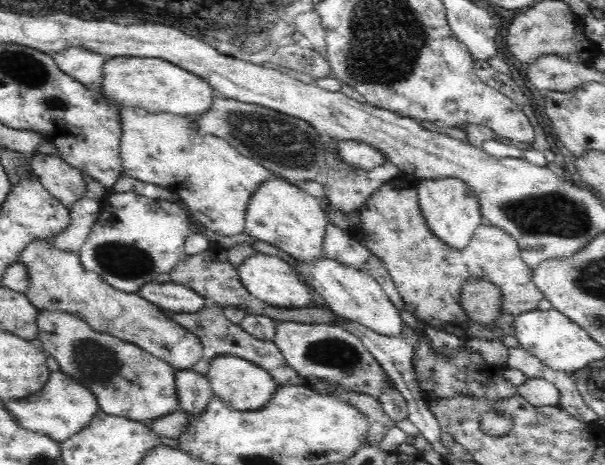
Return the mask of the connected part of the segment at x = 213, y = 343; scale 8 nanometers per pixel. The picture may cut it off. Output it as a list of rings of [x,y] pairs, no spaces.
[[[208,304],[206,309],[200,313],[167,313],[167,317],[173,322],[182,325],[187,331],[191,331],[199,337],[204,348],[205,359],[213,359],[217,355],[235,355],[243,359],[248,359],[262,367],[274,379],[278,386],[284,385],[304,385],[306,378],[301,377],[287,362],[281,349],[274,341],[263,341],[248,333],[241,325],[233,324],[224,315],[224,309],[214,304]]]

